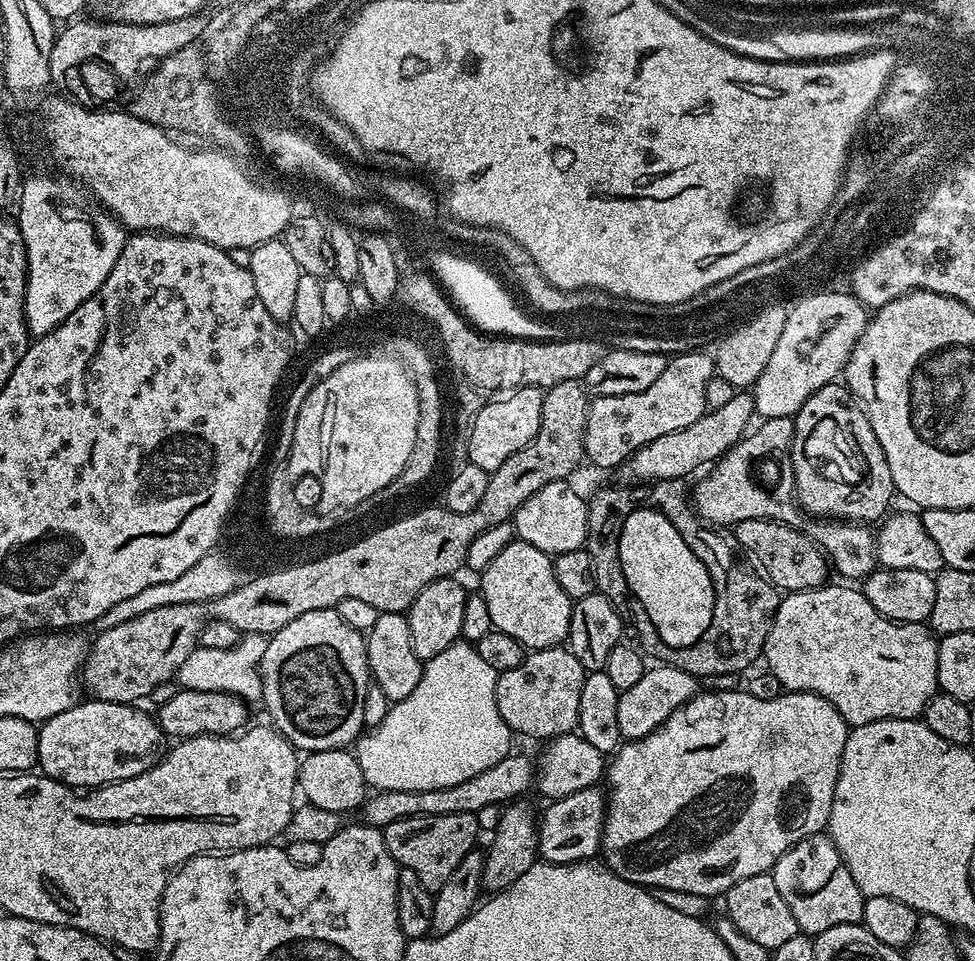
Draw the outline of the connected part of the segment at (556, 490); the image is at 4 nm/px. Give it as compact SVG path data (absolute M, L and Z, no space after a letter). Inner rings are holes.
M559 480L550 482L550 486L542 486L542 490L538 490L538 494L526 498L526 502L522 502L522 506L518 506L514 517L515 535L519 539L525 540L530 546L538 546L538 550L548 553L553 558L566 554L570 550L584 548L588 538L587 499L583 495L580 497L570 485L571 483Z

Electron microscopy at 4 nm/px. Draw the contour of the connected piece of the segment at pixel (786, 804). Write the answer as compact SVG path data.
M747 690L740 692L704 692L687 700L658 730L646 734L646 738L621 743L606 768L606 811L604 813L604 837L600 843L602 860L614 874L626 882L655 890L678 890L686 894L698 894L705 898L723 897L742 878L754 878L754 874L771 873L772 867L798 842L807 836L823 833L828 826L830 810L834 802L834 786L842 766L842 750L846 750L846 738L850 725L834 710L824 696L813 692L785 691L766 701L754 698Z

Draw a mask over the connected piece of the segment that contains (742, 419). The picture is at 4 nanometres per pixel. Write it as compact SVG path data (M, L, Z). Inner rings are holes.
M737 391L730 402L715 411L705 412L702 418L698 418L698 422L690 422L690 426L682 430L662 434L662 438L654 438L654 442L639 448L633 456L624 461L622 472L625 472L632 482L684 480L691 472L699 473L705 466L715 464L739 440L743 440L749 431L748 423L754 420L755 416L756 402L752 399L751 391ZM700 467L702 468L699 470Z

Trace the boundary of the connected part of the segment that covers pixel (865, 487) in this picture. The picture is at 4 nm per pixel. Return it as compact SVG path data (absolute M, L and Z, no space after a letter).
M843 383L827 384L822 386L822 390L818 390L810 398L806 398L806 402L796 411L794 419L796 429L792 446L800 446L802 438L810 436L812 430L816 426L820 426L822 422L834 422L836 434L842 434L840 436L842 440L830 442L830 444L836 444L838 448L842 448L842 454L847 454L852 458L860 458L856 456L862 455L864 448L872 448L872 464L856 462L856 478L854 480L850 480L848 476L844 478L848 482L860 482L862 488L858 492L852 492L852 498L844 498L840 502L840 513L836 515L835 519L841 522L873 522L872 520L876 519L879 521L889 511L888 503L891 502L892 496L894 497L892 475L890 474L890 466L886 466L886 454L882 454L882 446L870 426L868 415L864 413L863 407L858 403L856 397L848 391Z

